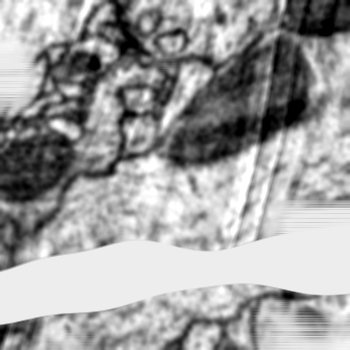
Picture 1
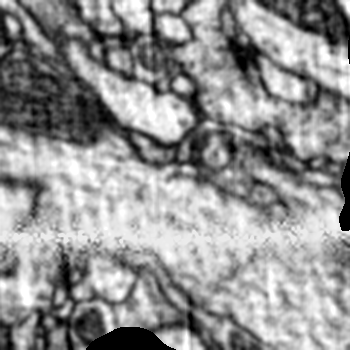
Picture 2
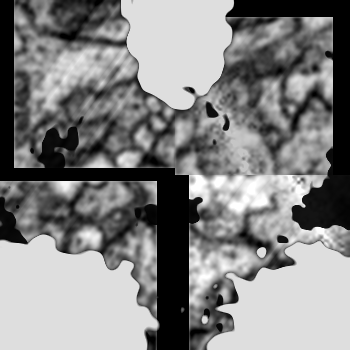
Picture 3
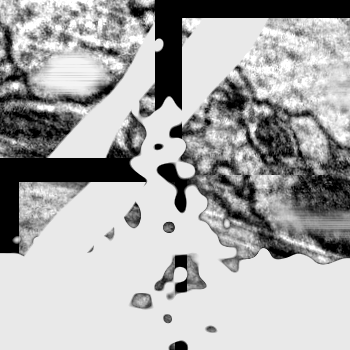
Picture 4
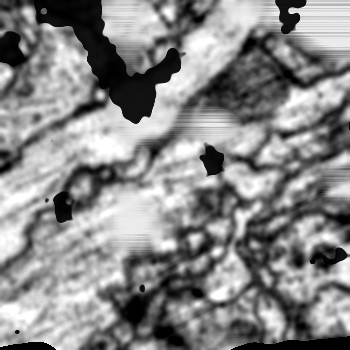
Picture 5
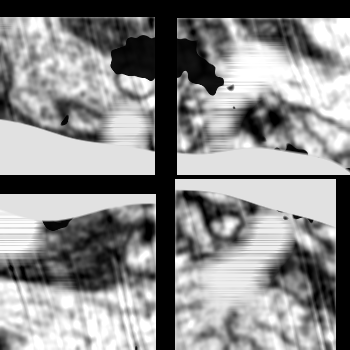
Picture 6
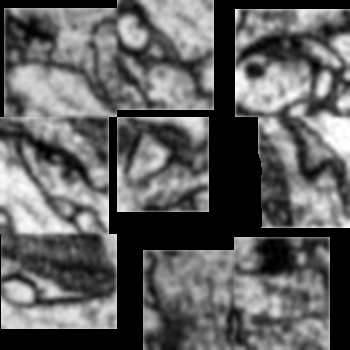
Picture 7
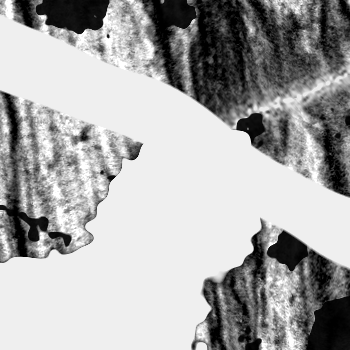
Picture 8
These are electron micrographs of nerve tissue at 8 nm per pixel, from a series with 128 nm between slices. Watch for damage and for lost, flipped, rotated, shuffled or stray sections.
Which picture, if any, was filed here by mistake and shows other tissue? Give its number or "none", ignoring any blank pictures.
8

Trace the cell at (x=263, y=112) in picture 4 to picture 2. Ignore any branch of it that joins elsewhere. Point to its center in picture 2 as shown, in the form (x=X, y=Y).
(x=174, y=28)

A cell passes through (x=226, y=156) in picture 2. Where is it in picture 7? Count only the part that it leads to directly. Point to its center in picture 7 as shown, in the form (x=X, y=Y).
(x=134, y=35)

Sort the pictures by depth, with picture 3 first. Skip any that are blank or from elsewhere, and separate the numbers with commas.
3, 7, 5, 2, 6, 1, 4

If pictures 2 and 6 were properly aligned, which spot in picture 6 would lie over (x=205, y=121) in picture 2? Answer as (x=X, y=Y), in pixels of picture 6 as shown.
(x=207, y=215)

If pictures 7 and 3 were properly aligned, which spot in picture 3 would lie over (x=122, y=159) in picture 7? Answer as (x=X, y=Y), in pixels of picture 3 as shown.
(x=217, y=166)

